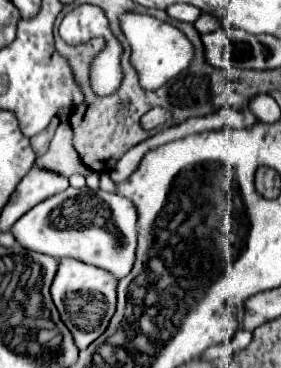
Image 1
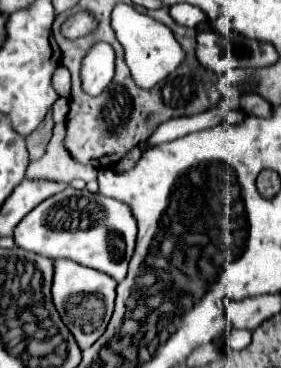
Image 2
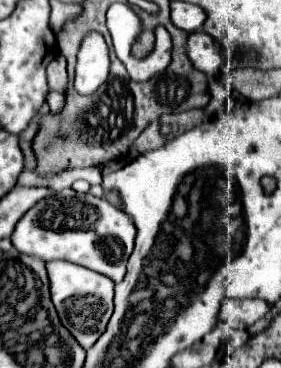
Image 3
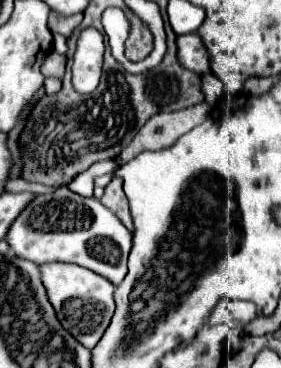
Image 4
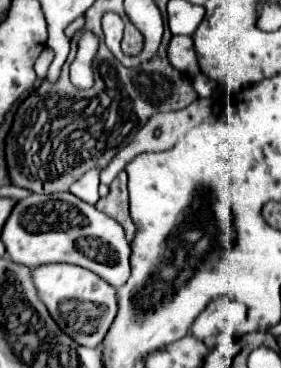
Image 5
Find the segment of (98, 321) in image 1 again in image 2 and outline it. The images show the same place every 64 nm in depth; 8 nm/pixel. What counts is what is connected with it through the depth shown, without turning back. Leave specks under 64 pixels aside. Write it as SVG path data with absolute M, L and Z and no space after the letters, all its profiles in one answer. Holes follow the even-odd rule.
M54 260L52 300L62 322L72 332L82 350L86 350L92 342L96 342L104 334L114 310L114 288L116 280L104 272L80 266L72 260Z

